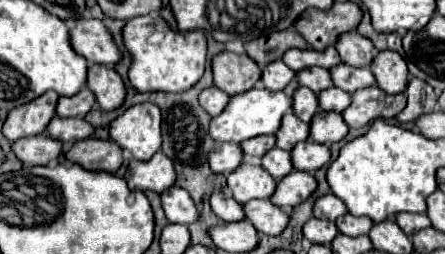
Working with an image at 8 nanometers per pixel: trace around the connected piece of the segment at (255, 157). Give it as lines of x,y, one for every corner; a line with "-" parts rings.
264,135
258,139
248,139
246,143
242,143
244,160
250,161
252,165
261,165
261,159
266,155
266,151
270,151
276,145
276,137
274,135

